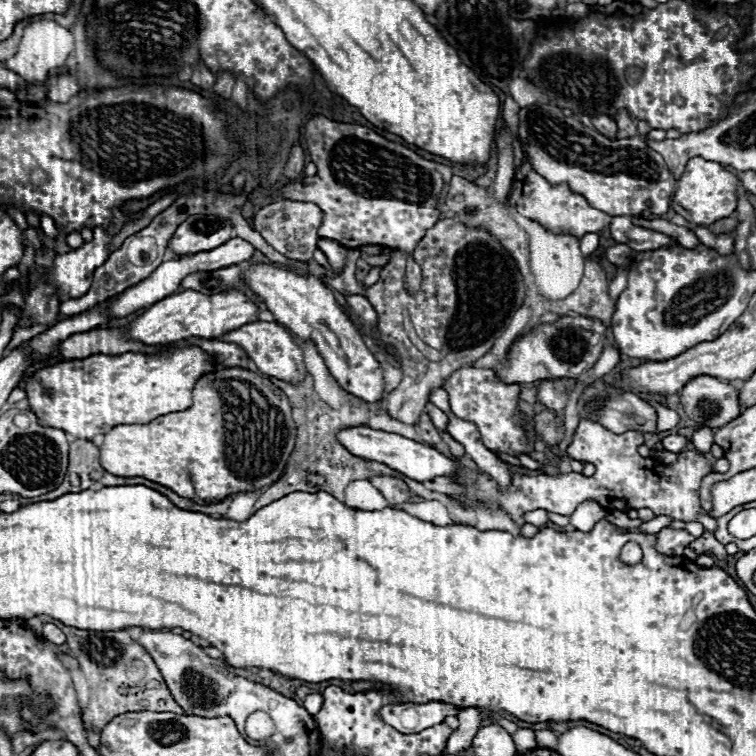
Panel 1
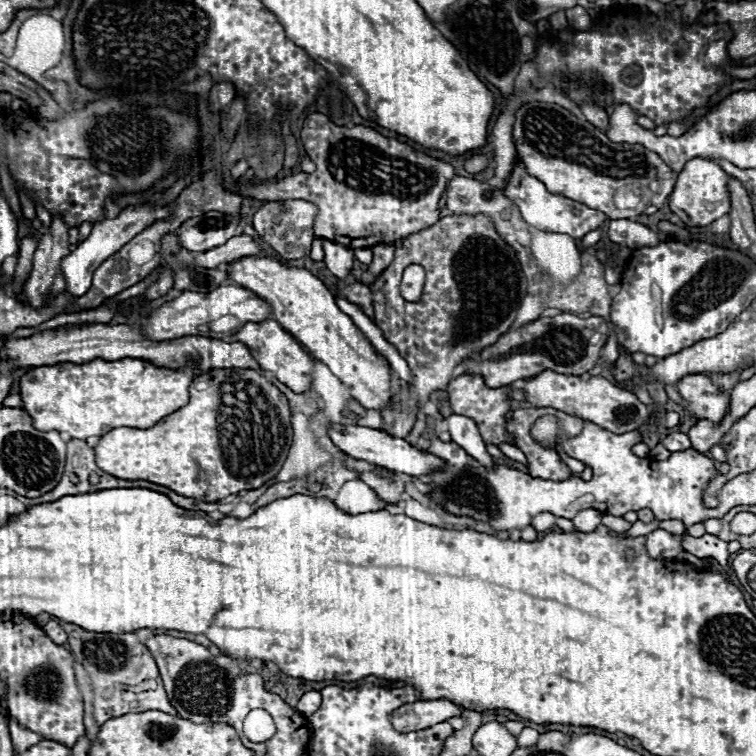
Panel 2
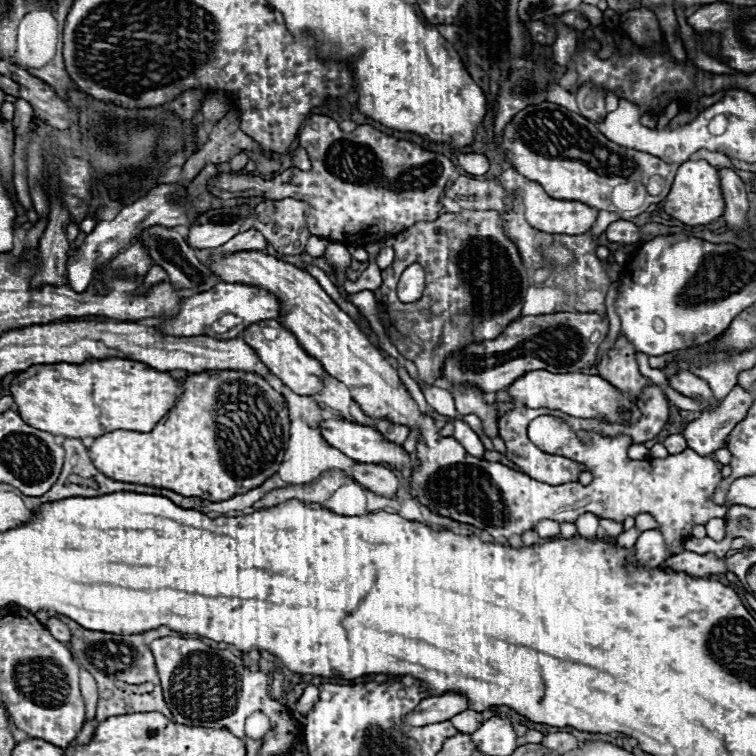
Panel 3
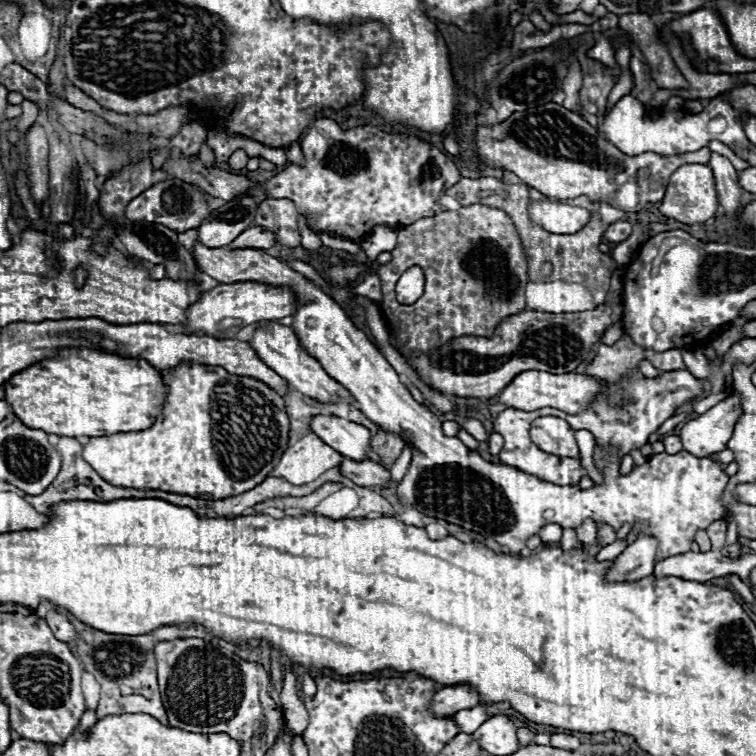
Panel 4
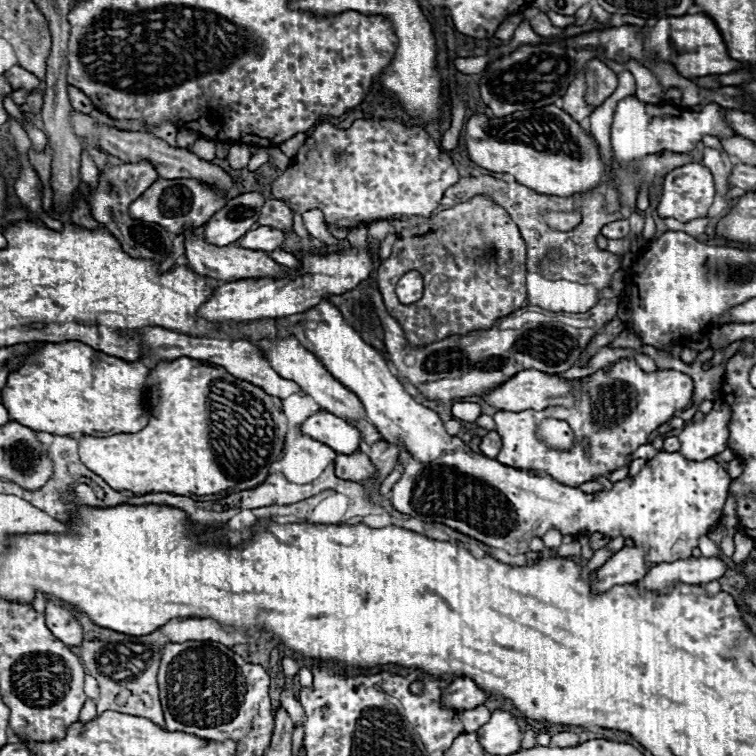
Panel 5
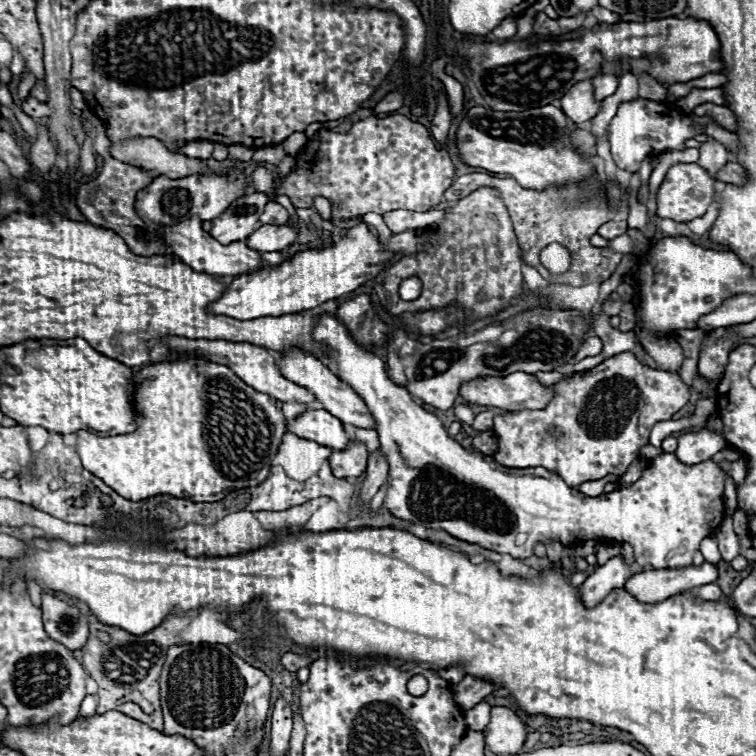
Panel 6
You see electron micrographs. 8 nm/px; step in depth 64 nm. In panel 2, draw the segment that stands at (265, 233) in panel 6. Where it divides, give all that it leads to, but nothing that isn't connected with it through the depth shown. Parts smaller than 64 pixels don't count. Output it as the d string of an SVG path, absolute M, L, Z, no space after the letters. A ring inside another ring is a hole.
M234 236L226 244L214 248L214 250L206 250L206 252L198 254L194 258L194 262L196 262L196 266L202 266L202 268L222 268L222 266L232 264L240 258L256 256L258 252L260 252L260 248L252 238Z

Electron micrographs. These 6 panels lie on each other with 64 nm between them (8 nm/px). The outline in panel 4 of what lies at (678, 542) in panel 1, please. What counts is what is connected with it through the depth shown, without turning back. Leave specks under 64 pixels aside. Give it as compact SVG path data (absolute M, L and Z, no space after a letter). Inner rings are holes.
M638 536L614 562L608 580L634 580L652 574L658 558L658 540L654 536Z

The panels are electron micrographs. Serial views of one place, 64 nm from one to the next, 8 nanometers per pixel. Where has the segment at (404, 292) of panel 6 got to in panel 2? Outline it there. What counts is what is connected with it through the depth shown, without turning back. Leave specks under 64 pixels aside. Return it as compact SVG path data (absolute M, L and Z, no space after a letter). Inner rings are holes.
M410 264L404 270L402 276L402 284L400 284L400 294L408 300L408 302L416 302L422 294L422 286L425 282L425 270L418 264Z

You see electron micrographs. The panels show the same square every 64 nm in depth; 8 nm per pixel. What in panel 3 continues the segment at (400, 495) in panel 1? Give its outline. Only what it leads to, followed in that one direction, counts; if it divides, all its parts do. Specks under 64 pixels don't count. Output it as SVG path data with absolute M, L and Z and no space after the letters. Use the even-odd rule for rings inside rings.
M356 464L352 466L352 478L356 482L362 482L362 486L366 486L368 490L384 498L394 498L400 488L398 476L390 468L384 468L384 466Z

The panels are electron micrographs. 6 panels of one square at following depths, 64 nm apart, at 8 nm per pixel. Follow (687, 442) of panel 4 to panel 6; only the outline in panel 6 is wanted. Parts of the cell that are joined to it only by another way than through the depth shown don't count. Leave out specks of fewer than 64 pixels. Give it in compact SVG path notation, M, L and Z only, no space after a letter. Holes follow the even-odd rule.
M704 426L704 428L694 428L678 436L676 456L684 464L698 464L698 462L710 460L722 448L726 448L724 436Z

